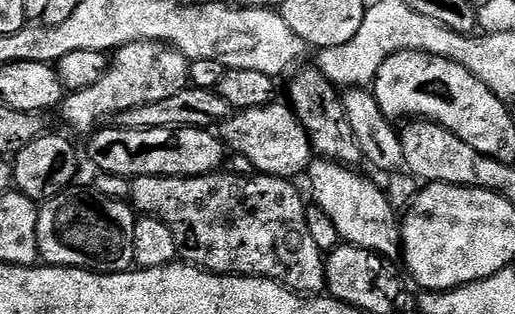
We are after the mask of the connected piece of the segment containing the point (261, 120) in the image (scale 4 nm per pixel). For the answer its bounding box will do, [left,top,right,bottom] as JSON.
[217,101,313,180]

